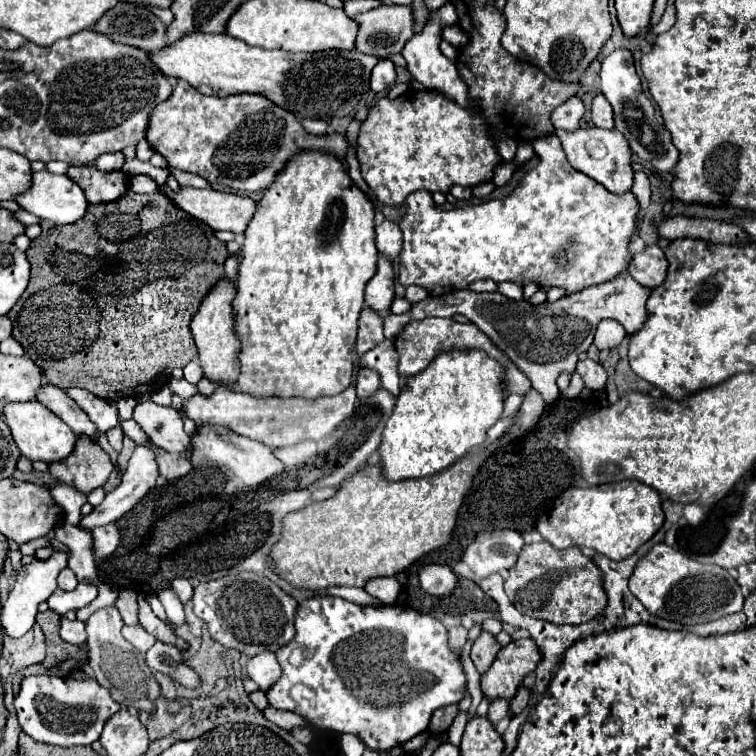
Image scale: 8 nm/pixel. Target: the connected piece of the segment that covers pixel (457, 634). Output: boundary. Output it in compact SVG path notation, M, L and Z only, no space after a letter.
M452 628L448 632L448 642L450 642L450 648L456 652L456 658L462 660L462 650L464 650L464 644L466 644L466 628Z

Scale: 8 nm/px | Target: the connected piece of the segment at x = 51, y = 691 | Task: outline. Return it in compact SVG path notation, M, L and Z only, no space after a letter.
M28 676L22 680L20 694L14 700L22 730L36 742L54 746L82 746L100 738L104 724L120 706L110 698L94 678L74 680L58 676Z

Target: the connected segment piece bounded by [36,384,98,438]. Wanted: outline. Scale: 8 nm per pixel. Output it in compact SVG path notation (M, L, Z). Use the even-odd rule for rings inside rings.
M42 384L36 390L36 400L50 408L56 416L60 416L76 434L86 434L92 438L98 438L96 426L90 422L90 418L74 404L74 400L60 388L52 384Z

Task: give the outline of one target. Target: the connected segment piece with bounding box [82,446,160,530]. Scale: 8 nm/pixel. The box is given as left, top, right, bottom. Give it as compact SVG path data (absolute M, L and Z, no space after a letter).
M136 446L120 484L106 494L104 502L96 506L92 514L82 518L82 526L92 530L96 526L116 522L128 510L132 510L150 488L156 486L158 476L160 468L156 462L156 452L150 446Z

